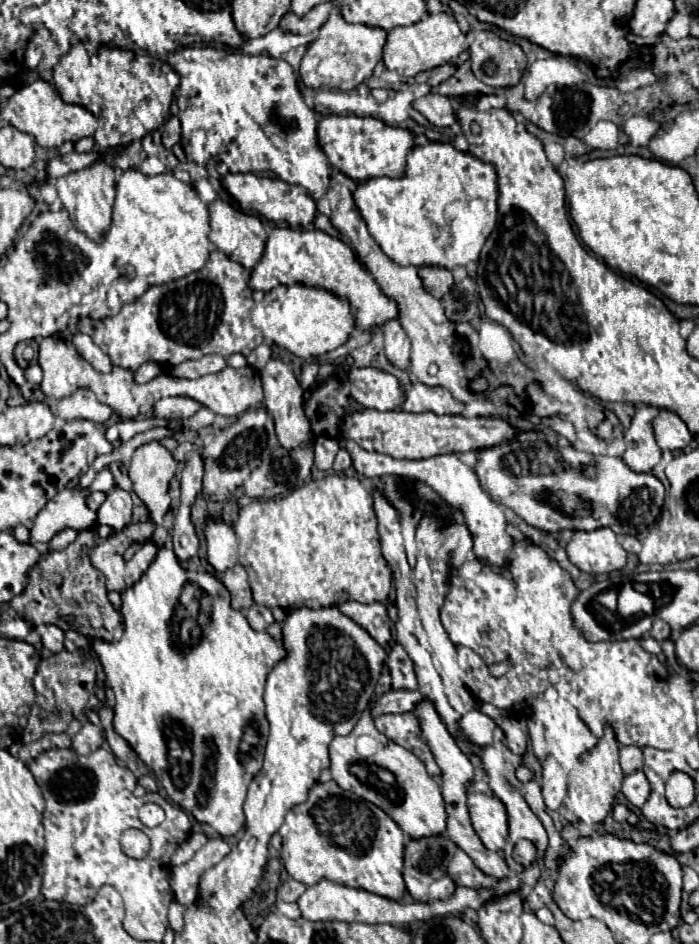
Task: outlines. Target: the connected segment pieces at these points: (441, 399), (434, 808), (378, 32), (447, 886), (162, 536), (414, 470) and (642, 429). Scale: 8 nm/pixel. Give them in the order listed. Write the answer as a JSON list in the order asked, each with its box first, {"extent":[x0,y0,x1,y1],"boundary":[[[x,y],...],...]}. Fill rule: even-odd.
[{"extent":[402,384,464,414],"boundary":[[[412,384],[402,402],[404,412],[434,412],[434,414],[462,414],[464,404],[454,400],[446,388],[430,388],[426,384]]]},{"extent":[328,708,446,838],"boundary":[[[367,708],[362,713],[356,728],[348,736],[336,736],[330,742],[328,750],[330,750],[332,780],[340,788],[350,790],[350,792],[358,794],[360,798],[380,806],[388,816],[392,816],[392,820],[400,826],[400,830],[406,836],[422,838],[422,836],[436,836],[436,834],[446,832],[446,810],[444,810],[444,798],[440,794],[438,782],[432,776],[428,776],[424,764],[410,750],[394,744],[382,732],[376,730],[370,708]],[[360,734],[370,734],[378,742],[378,750],[370,758],[370,762],[360,758],[360,754],[356,752],[356,738]],[[370,764],[374,764],[374,766],[378,766],[382,770],[388,770],[392,774],[392,782],[384,780],[384,778],[378,778],[374,774],[374,768],[368,768]]]},{"extent":[300,10,386,90],"boundary":[[[332,10],[328,22],[320,28],[320,34],[318,38],[308,46],[304,58],[302,58],[302,64],[300,64],[300,78],[302,82],[312,88],[312,90],[318,90],[320,88],[320,76],[316,74],[316,66],[318,62],[324,58],[324,56],[332,56],[336,52],[344,52],[344,54],[350,54],[354,58],[354,64],[356,68],[360,70],[360,74],[364,78],[370,78],[372,76],[372,70],[374,66],[382,60],[382,46],[386,42],[386,32],[382,28],[372,28],[372,26],[364,26],[364,24],[348,24],[342,14],[338,10]]]},{"extent":[429,876,456,900],"boundary":[[[444,876],[444,878],[435,880],[430,884],[429,896],[432,900],[446,900],[446,898],[452,896],[454,888],[456,888],[456,884],[452,882],[452,878]]]},{"extent":[128,442,181,546],"boundary":[[[148,442],[144,446],[140,446],[130,462],[128,474],[130,480],[134,484],[134,492],[136,496],[144,502],[144,506],[148,508],[148,518],[150,522],[154,522],[156,530],[152,534],[152,540],[156,546],[164,546],[168,540],[168,530],[164,528],[164,518],[172,508],[172,498],[170,498],[170,481],[176,478],[178,482],[181,480],[181,472],[178,471],[178,462],[172,458],[172,454],[160,444],[160,442]]]},{"extent":[346,442,512,568],"boundary":[[[346,442],[346,450],[352,456],[354,468],[358,474],[374,478],[374,476],[384,476],[384,474],[398,474],[410,480],[418,480],[428,484],[434,492],[442,496],[454,510],[462,512],[462,520],[466,522],[468,530],[474,534],[474,554],[476,558],[490,562],[492,566],[500,568],[506,562],[506,552],[512,546],[512,538],[506,534],[506,516],[504,510],[498,502],[494,502],[478,484],[478,478],[474,470],[470,470],[456,454],[444,454],[444,456],[432,456],[426,460],[394,460],[386,454],[378,452],[366,452],[354,442]]]},{"extent":[622,406,660,472],"boundary":[[[640,406],[630,428],[624,432],[626,452],[622,458],[634,472],[650,472],[660,462],[660,448],[652,432],[652,420],[658,412],[654,406]]]}]

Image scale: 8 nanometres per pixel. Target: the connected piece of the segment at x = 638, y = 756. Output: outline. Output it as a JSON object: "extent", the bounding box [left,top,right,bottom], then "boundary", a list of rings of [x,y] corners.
{"extent":[620,746,642,774],"boundary":[[[620,746],[620,766],[624,774],[632,774],[642,768],[642,750],[638,746]]]}

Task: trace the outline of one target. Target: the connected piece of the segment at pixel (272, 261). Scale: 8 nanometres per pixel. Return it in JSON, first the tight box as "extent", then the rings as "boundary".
{"extent":[250,228,398,330],"boundary":[[[274,228],[268,236],[266,250],[262,260],[256,264],[250,276],[250,288],[268,292],[280,284],[286,284],[286,278],[312,288],[328,290],[350,302],[352,316],[356,326],[372,330],[376,326],[386,324],[386,320],[394,320],[398,316],[398,304],[390,300],[372,274],[364,268],[364,264],[356,258],[352,248],[338,238],[328,236],[322,230],[290,230],[290,228]]]}

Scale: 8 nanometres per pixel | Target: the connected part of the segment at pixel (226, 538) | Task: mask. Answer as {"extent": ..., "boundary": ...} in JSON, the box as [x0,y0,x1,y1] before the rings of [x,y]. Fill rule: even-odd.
{"extent":[206,520,238,572],"boundary":[[[210,520],[206,524],[206,542],[208,542],[208,562],[214,566],[216,572],[224,572],[234,566],[238,546],[232,526]]]}

